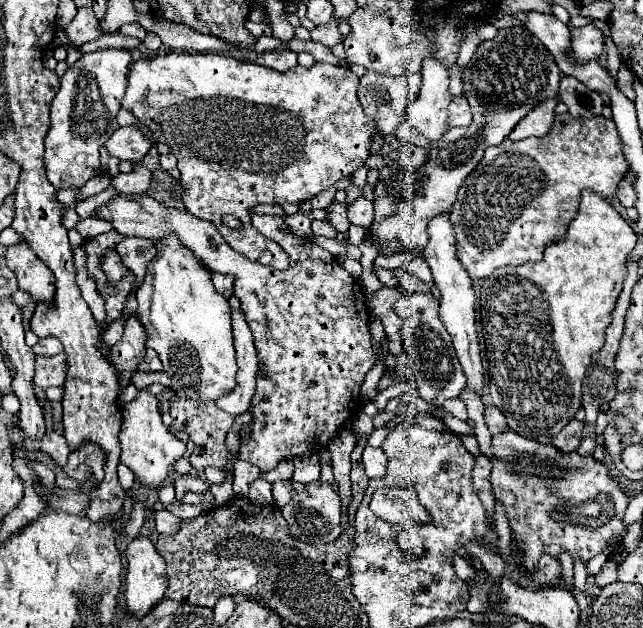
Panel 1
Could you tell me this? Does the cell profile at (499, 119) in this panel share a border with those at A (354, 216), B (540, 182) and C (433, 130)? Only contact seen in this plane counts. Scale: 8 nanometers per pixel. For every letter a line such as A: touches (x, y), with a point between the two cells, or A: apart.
A: touches (373, 215)
B: touches (473, 169)
C: touches (442, 136)

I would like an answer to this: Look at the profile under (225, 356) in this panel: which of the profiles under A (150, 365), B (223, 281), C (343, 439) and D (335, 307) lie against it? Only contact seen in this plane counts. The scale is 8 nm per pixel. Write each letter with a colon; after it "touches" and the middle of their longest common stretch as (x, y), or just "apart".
A: touches (156, 355)
B: touches (216, 289)
C: apart
D: touches (186, 247)

